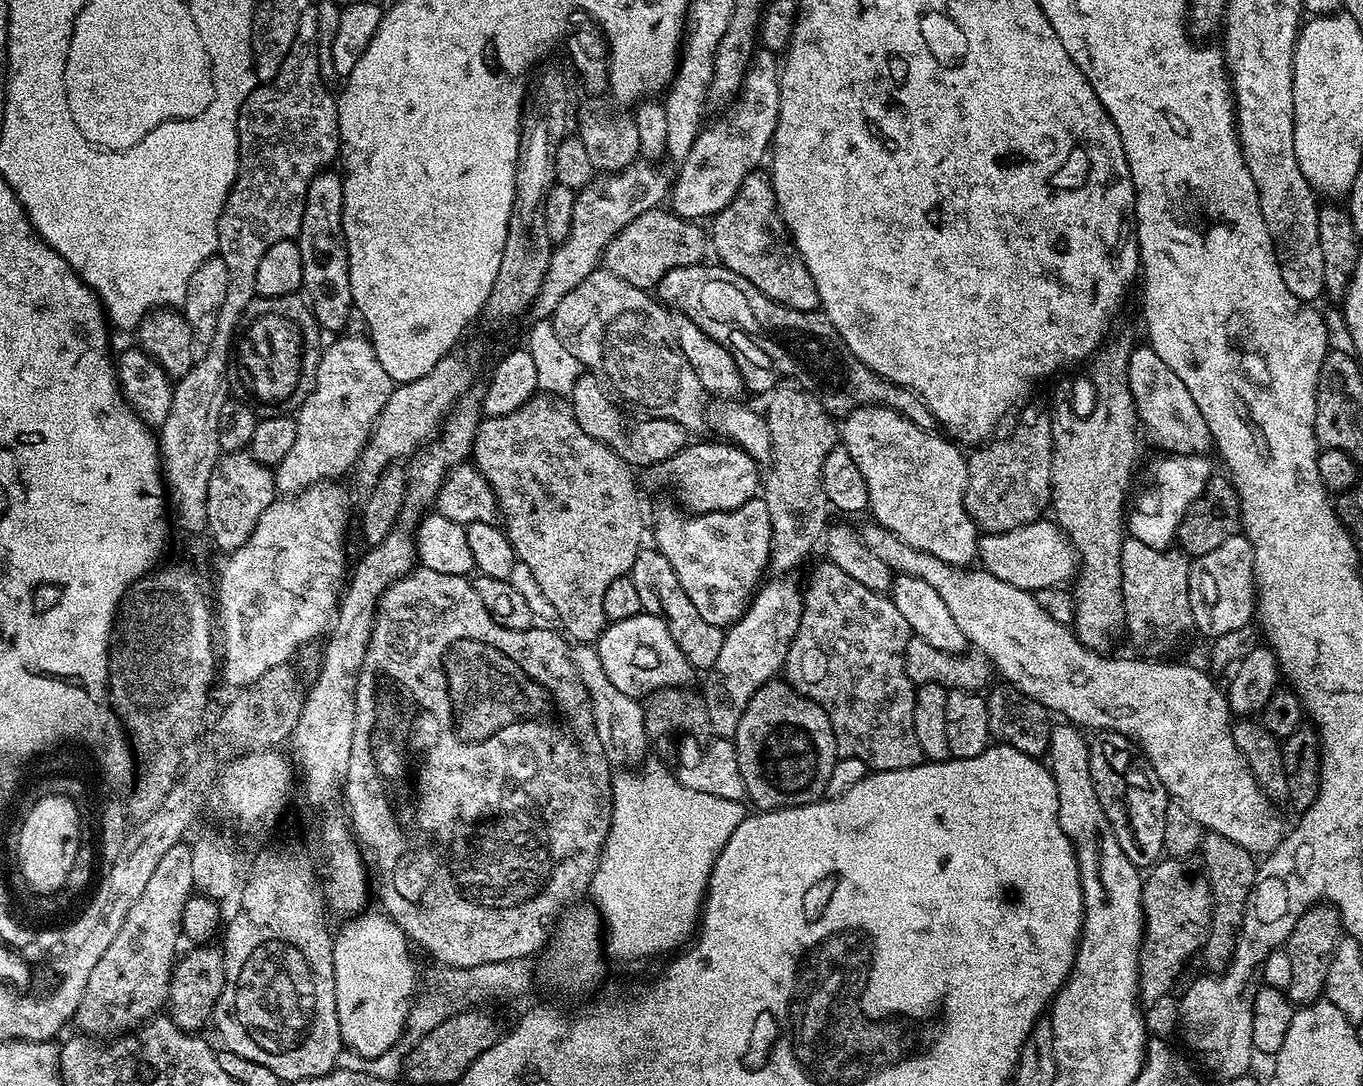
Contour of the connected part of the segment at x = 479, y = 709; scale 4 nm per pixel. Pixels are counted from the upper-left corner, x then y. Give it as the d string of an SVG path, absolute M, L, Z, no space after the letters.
M423 566L413 568L400 580L393 582L380 595L380 601L376 607L376 620L372 623L372 633L366 646L366 656L362 658L362 666L358 670L358 686L354 694L354 736L350 738L350 766L342 781L342 800L344 796L345 802L348 803L346 820L356 843L360 845L364 863L370 866L374 873L374 892L375 895L376 892L380 895L381 905L379 904L379 907L404 931L404 935L415 947L417 944L418 947L425 948L437 960L435 962L437 965L446 968L473 968L474 966L486 966L486 962L506 962L510 958L522 958L523 956L535 957L535 952L540 947L543 949L549 943L550 929L554 924L551 916L553 918L559 917L565 909L575 905L572 903L583 892L585 895L589 891L592 875L598 866L604 843L608 837L612 821L612 777L614 772L609 765L608 756L602 750L602 742L598 742L592 703L588 697L586 686L582 686L582 678L572 661L569 641L559 631L556 631L557 633L551 632L548 628L551 627L533 626L522 630L506 629L505 626L500 626L494 622L494 618L490 616L481 599L478 598L478 594L475 593L473 581L468 576L438 574L438 570L430 570Z

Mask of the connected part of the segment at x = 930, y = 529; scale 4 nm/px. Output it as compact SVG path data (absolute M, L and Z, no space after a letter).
M866 404L863 408L854 409L849 416L843 417L838 432L842 447L848 451L850 458L854 458L858 470L862 470L862 478L866 478L871 519L902 538L902 542L932 554L942 562L968 566L971 560L977 559L978 543L977 526L964 505L968 461L965 453L960 453L961 449L951 439L936 434L935 431L918 427L901 412L884 408L880 404Z

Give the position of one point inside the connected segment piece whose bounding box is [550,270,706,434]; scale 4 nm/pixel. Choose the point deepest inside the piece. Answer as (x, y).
(631, 336)

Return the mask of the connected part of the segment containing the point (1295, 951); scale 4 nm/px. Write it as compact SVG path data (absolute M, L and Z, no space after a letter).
M1321 902L1301 914L1284 945L1290 966L1293 967L1293 977L1290 978L1290 986L1286 989L1293 1005L1312 1004L1323 997L1326 974L1329 973L1332 956L1341 939L1340 911L1337 908Z

